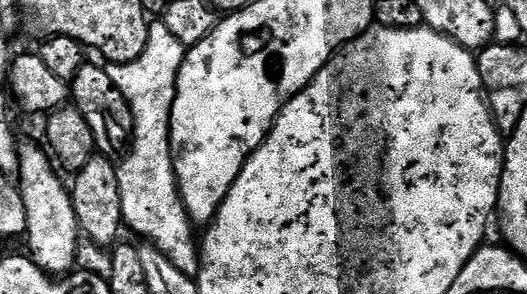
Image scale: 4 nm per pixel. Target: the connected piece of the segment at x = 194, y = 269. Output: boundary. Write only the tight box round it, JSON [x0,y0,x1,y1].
[108,19,201,278]

